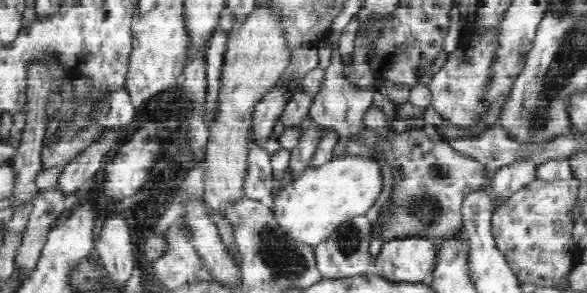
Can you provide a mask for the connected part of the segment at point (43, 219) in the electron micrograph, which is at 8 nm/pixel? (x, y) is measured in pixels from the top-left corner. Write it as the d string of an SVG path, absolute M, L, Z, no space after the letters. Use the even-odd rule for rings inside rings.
M56 187L39 192L30 213L29 223L23 233L22 244L17 250L16 267L26 268L28 274L34 270L42 247L46 244L48 233L60 222L64 207L65 199L59 195Z

